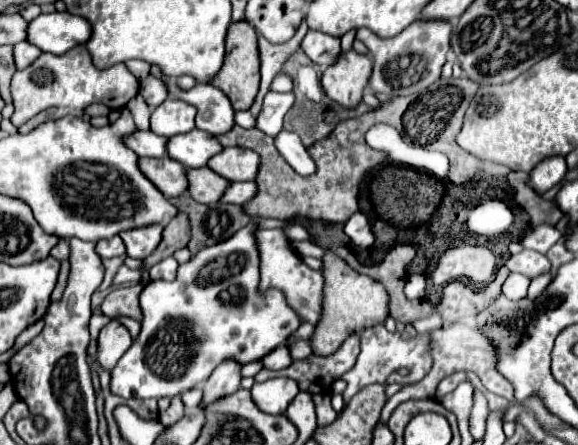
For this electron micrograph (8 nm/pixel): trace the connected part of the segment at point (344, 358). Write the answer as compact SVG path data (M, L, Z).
M350 334L342 342L340 350L336 350L330 356L310 354L304 360L292 360L288 368L276 370L276 372L262 368L254 376L254 380L262 382L262 380L276 378L276 376L286 376L286 378L296 380L300 390L310 392L310 394L322 394L322 392L328 392L330 386L354 366L358 352L360 352L360 334Z

